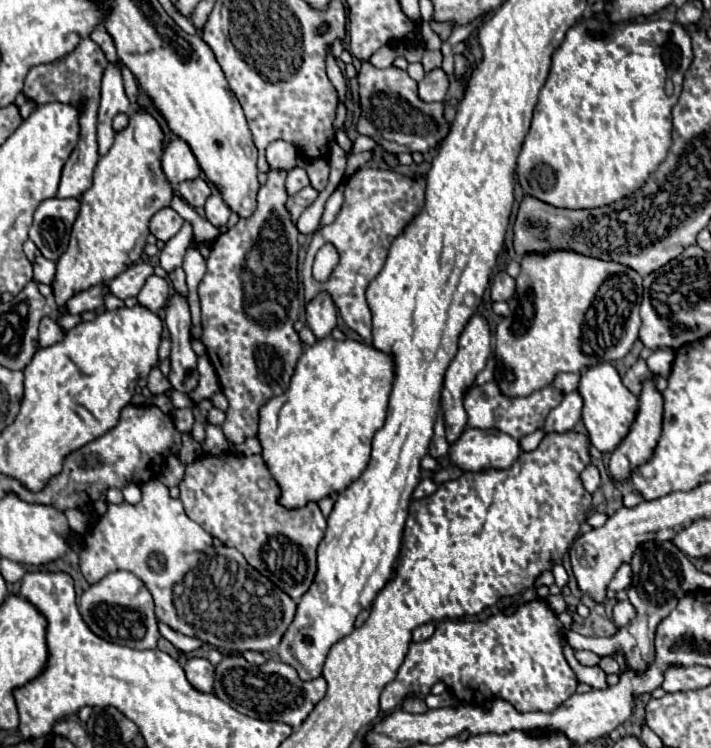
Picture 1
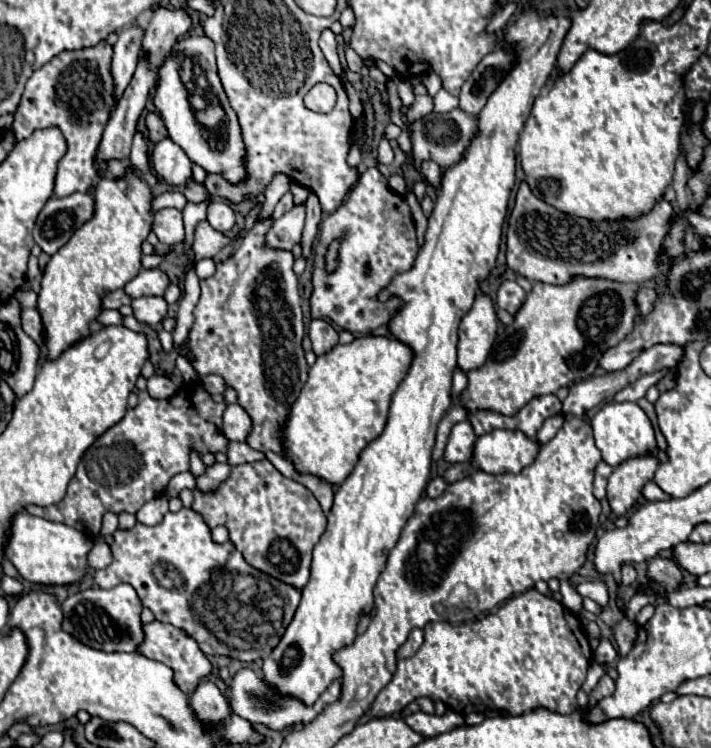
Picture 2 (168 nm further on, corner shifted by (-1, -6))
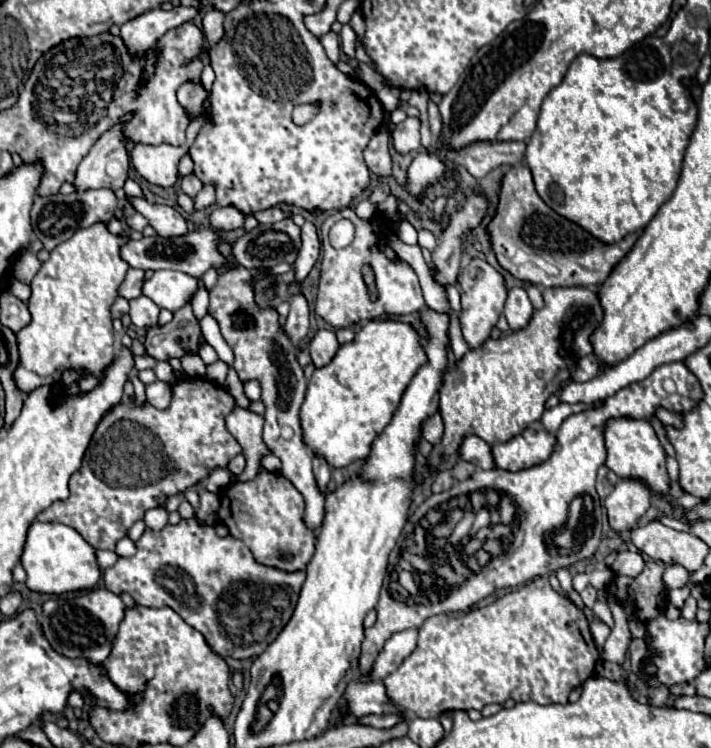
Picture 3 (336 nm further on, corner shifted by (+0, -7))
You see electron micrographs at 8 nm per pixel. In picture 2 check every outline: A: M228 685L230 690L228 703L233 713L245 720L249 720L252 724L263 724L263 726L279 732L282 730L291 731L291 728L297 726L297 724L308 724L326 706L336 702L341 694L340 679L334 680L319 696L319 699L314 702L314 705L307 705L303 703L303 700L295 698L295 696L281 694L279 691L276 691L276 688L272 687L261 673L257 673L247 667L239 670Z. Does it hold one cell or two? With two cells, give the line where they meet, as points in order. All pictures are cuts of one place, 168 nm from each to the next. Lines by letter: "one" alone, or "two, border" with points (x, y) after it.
A: one

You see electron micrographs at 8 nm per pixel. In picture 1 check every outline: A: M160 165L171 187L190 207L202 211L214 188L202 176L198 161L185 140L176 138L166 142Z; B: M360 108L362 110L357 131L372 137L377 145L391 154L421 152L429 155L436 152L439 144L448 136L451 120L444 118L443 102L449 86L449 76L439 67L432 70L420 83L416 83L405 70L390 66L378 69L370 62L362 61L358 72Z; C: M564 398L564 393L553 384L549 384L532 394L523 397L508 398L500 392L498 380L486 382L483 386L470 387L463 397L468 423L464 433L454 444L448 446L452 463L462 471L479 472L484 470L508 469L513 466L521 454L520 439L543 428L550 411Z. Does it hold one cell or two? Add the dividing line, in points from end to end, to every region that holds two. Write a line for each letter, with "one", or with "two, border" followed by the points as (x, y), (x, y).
A: two, border (201, 176), (185, 179), (176, 189)
B: two, border (417, 83), (417, 95), (423, 101), (442, 101)
C: two, border (467, 427), (477, 427), (479, 429), (495, 427), (518, 441)

